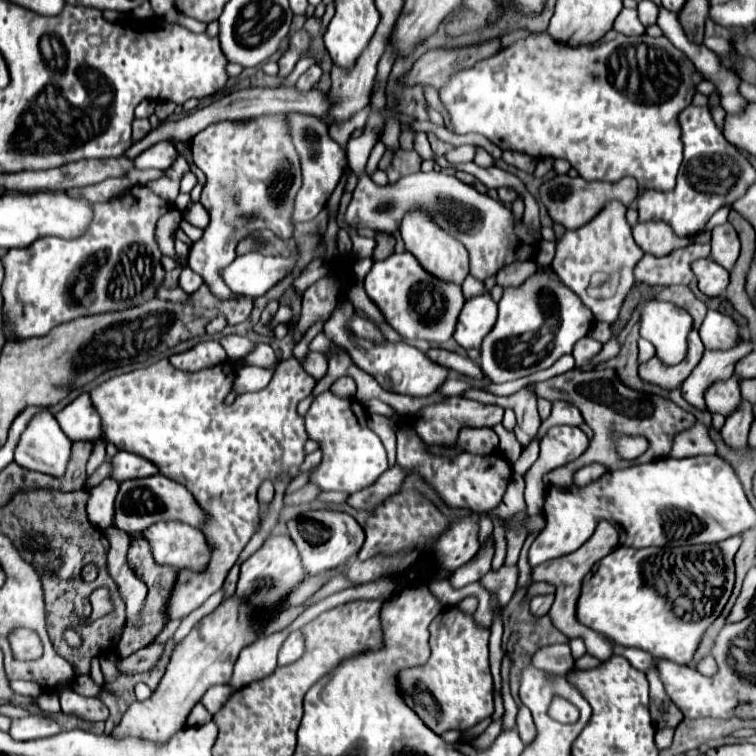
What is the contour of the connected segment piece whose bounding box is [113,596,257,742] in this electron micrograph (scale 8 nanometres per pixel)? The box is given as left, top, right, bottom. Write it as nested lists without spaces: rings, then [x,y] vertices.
[[[231,596],[229,600],[223,600],[215,612],[205,616],[203,622],[209,630],[191,630],[187,634],[187,638],[175,648],[167,672],[153,696],[145,702],[133,702],[129,706],[121,724],[113,730],[115,736],[143,736],[165,742],[185,726],[187,714],[211,686],[229,684],[239,652],[257,640],[253,616],[243,600]]]

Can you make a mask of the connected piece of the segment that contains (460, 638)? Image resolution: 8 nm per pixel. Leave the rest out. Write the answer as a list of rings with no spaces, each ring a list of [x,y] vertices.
[[[445,608],[437,614],[437,618],[431,622],[431,656],[427,664],[403,668],[397,672],[397,688],[401,698],[407,702],[409,708],[415,710],[415,714],[429,726],[433,732],[443,734],[445,730],[457,728],[457,730],[469,730],[475,724],[479,724],[483,718],[493,714],[493,678],[489,672],[489,636],[491,630],[485,626],[479,626],[475,622],[473,614],[465,614],[459,608]]]

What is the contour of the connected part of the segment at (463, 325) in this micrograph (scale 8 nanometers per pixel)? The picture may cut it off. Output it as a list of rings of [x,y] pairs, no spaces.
[[[485,290],[465,302],[453,338],[463,348],[479,348],[481,340],[493,328],[495,320],[497,320],[497,302],[491,298],[489,290]]]

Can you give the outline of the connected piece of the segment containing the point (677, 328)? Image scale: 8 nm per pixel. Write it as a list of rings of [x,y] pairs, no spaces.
[[[649,300],[641,310],[639,310],[639,334],[641,338],[647,338],[655,350],[657,356],[667,364],[677,364],[681,358],[685,358],[687,352],[687,334],[693,328],[693,318],[679,306],[663,300]]]

